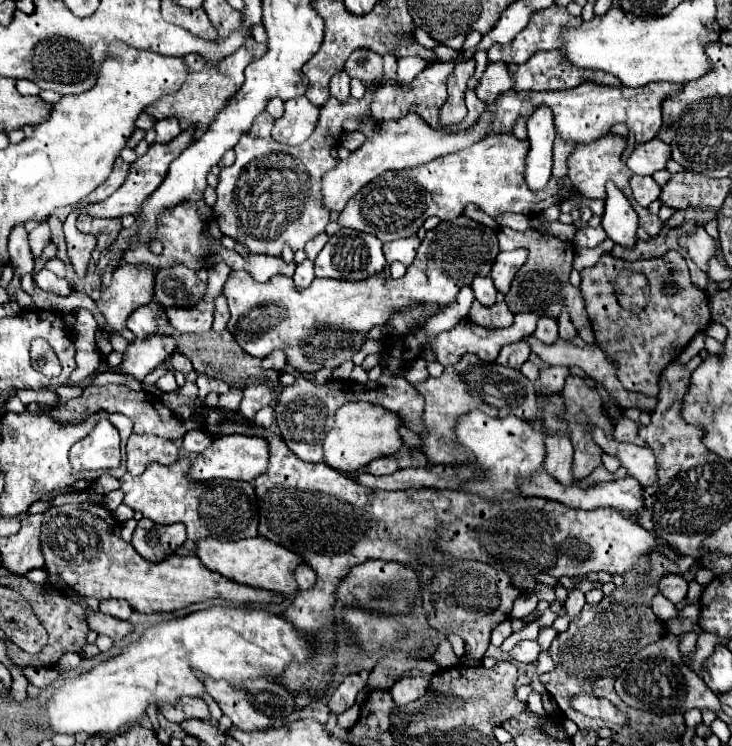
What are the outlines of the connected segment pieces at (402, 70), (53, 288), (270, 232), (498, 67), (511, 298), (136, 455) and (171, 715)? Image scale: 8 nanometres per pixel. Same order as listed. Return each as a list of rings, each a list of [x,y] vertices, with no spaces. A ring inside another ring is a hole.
[[[418,57],[400,59],[398,61],[398,83],[408,85],[414,79],[414,75],[418,75],[426,67],[428,67],[428,63],[424,59],[418,59]]]
[[[42,269],[34,279],[36,279],[36,283],[38,283],[38,287],[42,291],[48,291],[48,293],[54,293],[54,295],[62,295],[62,297],[72,295],[72,287],[68,285],[68,281],[58,277],[58,275],[54,275],[48,269]]]
[[[370,93],[364,99],[354,99],[340,105],[334,97],[320,109],[320,121],[314,133],[300,145],[288,147],[272,141],[270,129],[274,119],[262,111],[248,129],[236,149],[236,161],[224,167],[218,175],[218,201],[214,205],[214,217],[220,231],[234,241],[244,241],[250,253],[280,255],[284,243],[294,251],[304,249],[306,241],[324,231],[330,221],[330,213],[322,203],[322,175],[336,167],[336,159],[330,157],[330,149],[338,145],[340,123],[344,119],[358,119],[358,115],[370,115]]]
[[[488,63],[482,81],[476,89],[476,95],[480,101],[484,103],[494,103],[498,99],[498,95],[510,91],[514,87],[514,81],[508,73],[508,65],[504,63]]]
[[[508,227],[498,229],[498,241],[502,249],[510,247],[524,247],[528,251],[528,261],[522,265],[520,273],[512,281],[512,287],[506,295],[508,307],[512,307],[512,313],[540,313],[540,315],[550,315],[552,319],[558,319],[562,305],[570,307],[570,319],[576,329],[588,327],[590,319],[584,309],[584,299],[578,287],[570,285],[568,277],[572,271],[572,259],[574,259],[574,245],[568,241],[562,241],[550,233],[540,233],[536,229],[528,229],[524,233],[512,231]]]
[[[130,435],[126,447],[126,465],[130,475],[140,475],[148,465],[172,465],[178,459],[174,441],[156,435]]]
[[[180,697],[178,703],[174,703],[174,705],[160,705],[160,713],[172,723],[180,723],[186,719],[202,719],[204,721],[210,717],[206,703],[198,697]]]

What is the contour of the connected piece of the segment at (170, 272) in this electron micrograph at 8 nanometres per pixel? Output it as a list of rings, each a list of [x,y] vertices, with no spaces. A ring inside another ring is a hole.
[[[182,265],[172,269],[162,269],[156,273],[154,297],[166,307],[192,309],[198,305],[200,297],[206,293],[206,285],[198,281],[192,269]]]

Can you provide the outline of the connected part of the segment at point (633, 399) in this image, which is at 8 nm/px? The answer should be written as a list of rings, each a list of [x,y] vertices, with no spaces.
[[[534,335],[524,337],[524,341],[528,341],[528,343],[530,343],[530,349],[549,366],[570,367],[570,365],[578,365],[580,369],[584,369],[588,377],[600,381],[600,383],[606,387],[606,391],[610,393],[610,397],[616,399],[620,407],[624,407],[624,409],[628,409],[628,407],[638,407],[638,409],[644,411],[644,413],[652,413],[652,409],[656,407],[656,399],[654,399],[654,397],[646,397],[646,395],[640,395],[640,393],[632,393],[632,391],[628,391],[628,389],[624,389],[624,387],[620,385],[620,381],[618,381],[618,377],[616,377],[616,367],[612,365],[610,359],[606,359],[606,355],[602,353],[602,349],[598,349],[598,345],[586,345],[578,335],[576,335],[574,339],[570,339],[570,341],[564,341],[564,339],[558,338],[552,345],[540,343]]]

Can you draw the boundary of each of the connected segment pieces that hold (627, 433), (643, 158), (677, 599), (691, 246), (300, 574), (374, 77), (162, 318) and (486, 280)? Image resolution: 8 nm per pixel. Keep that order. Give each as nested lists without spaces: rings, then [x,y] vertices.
[[[622,417],[621,420],[614,427],[613,437],[615,439],[631,439],[636,445],[645,446],[645,443],[638,435],[638,425],[629,418]]]
[[[652,139],[644,145],[636,145],[626,163],[636,175],[652,175],[654,171],[666,169],[670,153],[672,149],[664,141]]]
[[[664,575],[664,579],[660,579],[658,583],[660,593],[670,599],[672,603],[682,603],[686,599],[686,591],[688,591],[688,581],[682,575]]]
[[[696,225],[696,229],[688,235],[680,235],[678,237],[678,243],[680,247],[688,253],[688,257],[702,269],[706,271],[706,265],[708,265],[708,259],[712,257],[714,253],[714,241],[712,237],[704,231],[704,227]]]
[[[308,565],[298,567],[294,575],[296,575],[296,583],[298,583],[298,589],[300,589],[300,591],[306,591],[306,589],[314,587],[314,583],[316,583],[316,573],[314,573],[312,567],[308,567]]]
[[[358,49],[348,57],[344,71],[364,83],[376,83],[382,77],[382,57],[368,49]]]
[[[150,303],[150,305],[144,305],[140,309],[136,309],[128,321],[126,321],[126,327],[136,335],[136,337],[150,337],[152,333],[156,331],[166,331],[168,327],[168,317],[164,315],[164,311],[160,309],[158,303]]]
[[[476,277],[472,281],[472,289],[474,289],[474,295],[476,299],[482,303],[482,305],[492,305],[496,303],[496,287],[492,283],[490,277]]]

